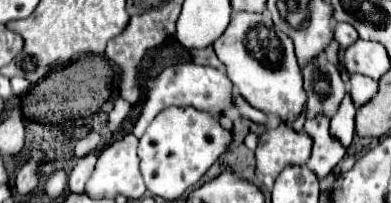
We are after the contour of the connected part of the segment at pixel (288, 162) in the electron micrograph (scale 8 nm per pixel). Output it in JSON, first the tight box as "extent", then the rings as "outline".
{"extent":[256,124,312,180],"outline":[[[280,124],[278,128],[268,128],[260,136],[260,142],[258,142],[258,148],[256,148],[256,170],[260,174],[276,180],[278,174],[282,172],[282,168],[304,166],[306,160],[310,158],[310,150],[312,150],[312,140],[304,132],[298,134],[298,132],[292,130],[292,126],[286,126],[286,124]]]}

